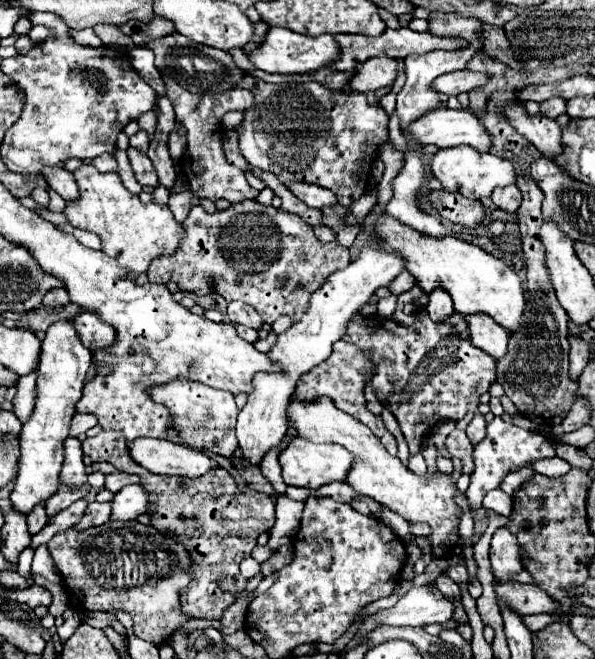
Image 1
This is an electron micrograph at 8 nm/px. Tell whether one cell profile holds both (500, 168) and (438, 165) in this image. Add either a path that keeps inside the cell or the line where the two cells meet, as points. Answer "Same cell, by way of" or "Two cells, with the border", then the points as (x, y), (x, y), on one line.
Same cell, by way of (467, 167)

